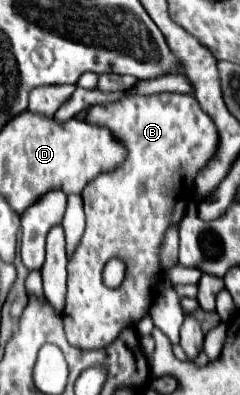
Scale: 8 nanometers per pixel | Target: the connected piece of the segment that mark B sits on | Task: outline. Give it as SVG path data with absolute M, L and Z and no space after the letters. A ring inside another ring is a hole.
M161 92L151 96L131 96L123 98L115 104L97 104L87 110L85 122L91 126L107 128L117 140L125 146L127 156L121 166L117 166L113 172L103 172L95 180L91 180L83 190L83 206L87 216L87 228L81 238L81 244L77 246L77 252L69 260L67 272L67 302L63 308L63 322L65 322L65 334L71 346L81 350L93 350L103 348L111 344L113 338L119 336L119 332L127 324L137 324L145 308L149 304L151 288L155 284L155 278L159 274L157 264L157 246L161 244L163 232L179 222L185 214L189 194L193 190L193 178L205 166L217 146L217 128L213 120L199 108L193 94L173 94L173 92ZM111 258L119 258L125 262L125 280L119 288L107 288L101 282L101 270Z

